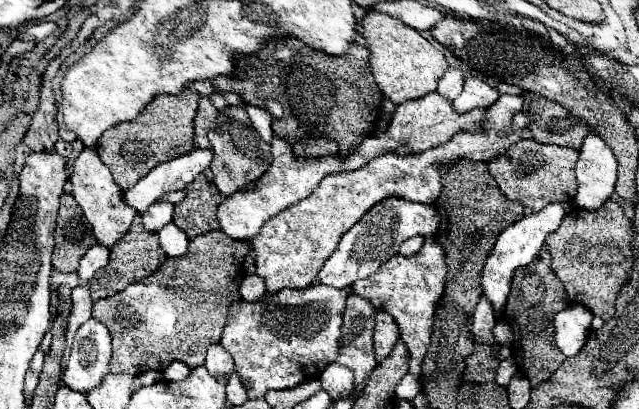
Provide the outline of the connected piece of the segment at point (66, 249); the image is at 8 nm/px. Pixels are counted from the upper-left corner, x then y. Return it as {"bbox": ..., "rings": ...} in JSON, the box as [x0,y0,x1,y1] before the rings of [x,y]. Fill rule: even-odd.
{"bbox":[53,193,95,273],"rings":[[[63,193],[55,229],[53,269],[63,273],[77,271],[81,257],[87,253],[91,245],[95,245],[95,235],[91,231],[91,225],[87,223],[73,195]]]}

